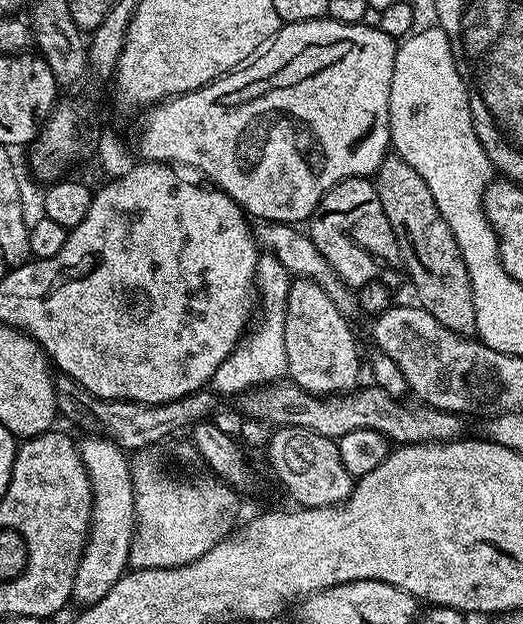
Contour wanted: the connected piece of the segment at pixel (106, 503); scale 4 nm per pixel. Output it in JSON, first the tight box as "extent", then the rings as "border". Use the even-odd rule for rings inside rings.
{"extent":[73,435,134,607],"border":[[[86,435],[78,445],[78,453],[90,480],[90,531],[76,567],[73,600],[85,607],[104,599],[127,572],[134,535],[134,492],[130,478],[131,458],[115,441],[101,435]]]}

